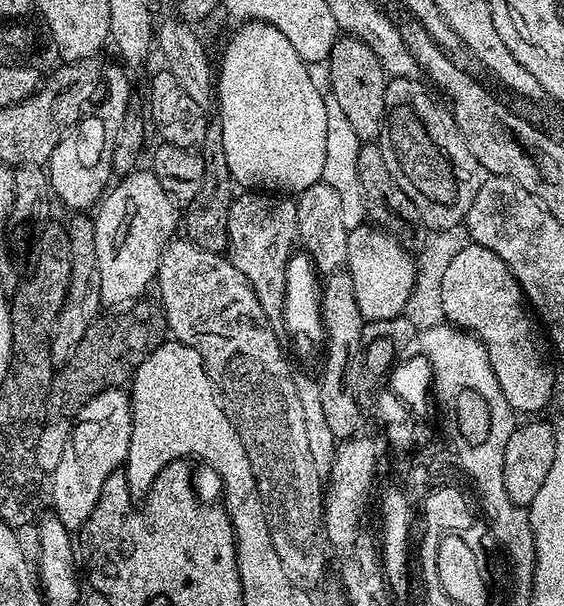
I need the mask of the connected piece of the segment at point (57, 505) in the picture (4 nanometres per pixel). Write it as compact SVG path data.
M113 388L94 396L76 414L72 422L70 449L62 455L62 464L50 476L54 517L62 520L69 532L79 531L86 524L102 484L123 467L130 448L132 431L132 400L123 389Z

